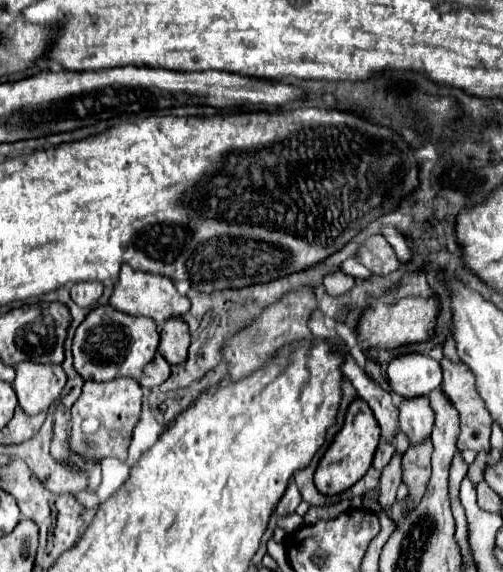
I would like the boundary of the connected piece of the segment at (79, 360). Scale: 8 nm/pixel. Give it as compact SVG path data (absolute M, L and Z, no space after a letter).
M110 304L96 306L76 328L76 336L72 342L74 368L84 380L94 382L106 382L118 376L140 378L142 368L156 354L158 342L158 326L154 326L150 318L130 318L130 314L122 314L120 310L114 310Z

